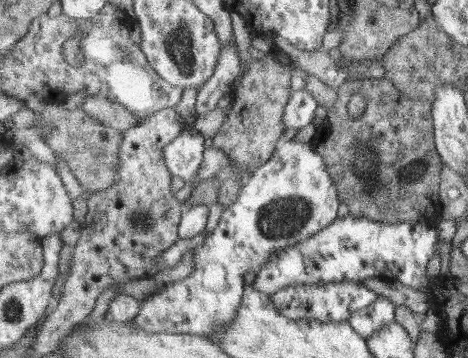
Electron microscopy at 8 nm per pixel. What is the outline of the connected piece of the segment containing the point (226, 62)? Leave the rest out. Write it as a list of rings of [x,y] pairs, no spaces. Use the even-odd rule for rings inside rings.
[[[234,41],[230,45],[222,45],[222,55],[218,59],[214,75],[200,88],[197,95],[197,115],[208,115],[216,111],[222,97],[231,95],[232,83],[240,75],[240,59]]]

